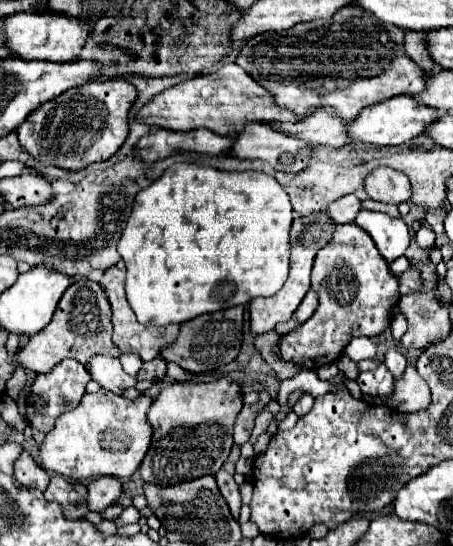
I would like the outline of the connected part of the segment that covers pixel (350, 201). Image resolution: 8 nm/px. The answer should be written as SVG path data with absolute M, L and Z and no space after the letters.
M347 195L347 197L341 197L329 205L329 215L335 223L353 223L355 215L361 209L363 209L361 199L357 199L355 195Z

